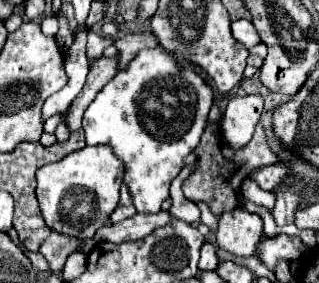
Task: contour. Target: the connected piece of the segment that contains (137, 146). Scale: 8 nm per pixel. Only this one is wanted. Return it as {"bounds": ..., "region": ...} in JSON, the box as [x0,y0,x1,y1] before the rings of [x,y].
{"bounds":[82,47,214,213],"region":[[[162,47],[142,49],[128,63],[126,69],[118,71],[116,77],[98,91],[96,99],[86,109],[82,121],[82,129],[86,131],[86,143],[112,147],[114,155],[124,163],[124,183],[130,189],[136,211],[140,213],[160,211],[162,201],[168,197],[170,181],[180,173],[184,157],[190,155],[200,141],[212,101],[214,101],[212,87],[196,71],[178,65],[174,55],[164,51]]]}

